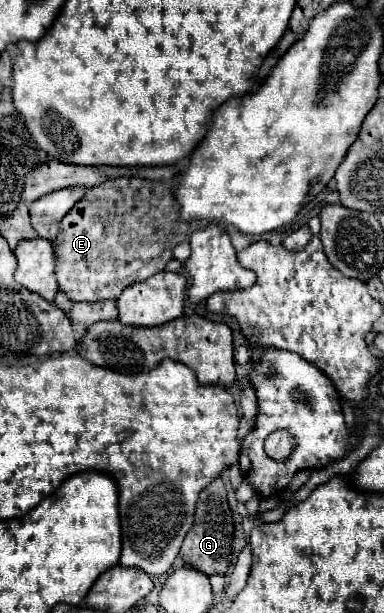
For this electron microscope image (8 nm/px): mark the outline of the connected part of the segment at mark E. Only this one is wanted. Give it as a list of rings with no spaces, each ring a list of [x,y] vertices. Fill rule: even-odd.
[[[140,177],[106,179],[106,183],[86,189],[86,195],[58,223],[58,235],[52,243],[60,291],[66,293],[66,297],[74,303],[118,299],[118,295],[128,285],[144,281],[156,271],[162,271],[172,259],[172,249],[176,247],[176,243],[182,243],[188,237],[188,229],[190,225],[178,217],[178,205],[174,203],[170,185]]]

